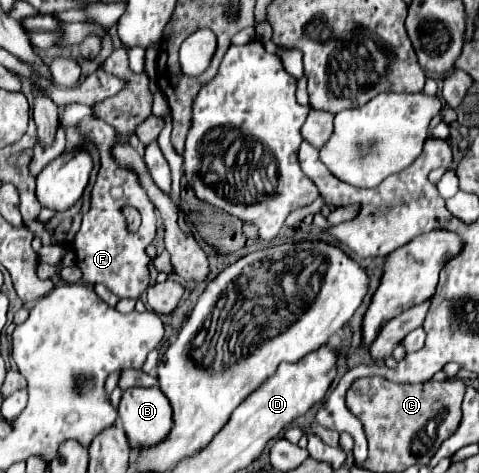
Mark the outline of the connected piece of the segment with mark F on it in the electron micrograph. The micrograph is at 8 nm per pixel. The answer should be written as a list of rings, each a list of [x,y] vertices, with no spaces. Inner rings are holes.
[[[94,115],[82,119],[80,130],[85,137],[95,142],[99,156],[101,156],[101,168],[91,192],[91,208],[87,214],[83,214],[81,228],[77,232],[77,266],[83,272],[83,282],[87,286],[105,284],[117,298],[139,298],[147,286],[149,286],[149,266],[151,258],[145,252],[145,244],[149,246],[155,238],[155,206],[151,204],[147,192],[139,184],[139,178],[133,170],[127,170],[119,166],[113,156],[111,148],[117,140],[115,130]],[[123,206],[135,206],[143,216],[143,230],[137,234],[131,234],[125,226],[125,218],[121,214]]]

